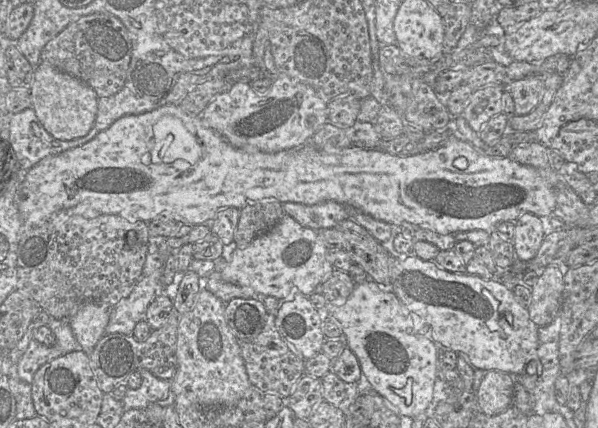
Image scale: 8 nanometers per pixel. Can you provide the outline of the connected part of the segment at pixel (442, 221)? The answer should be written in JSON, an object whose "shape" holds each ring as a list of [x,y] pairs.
{"shape":[[[172,104],[138,115],[125,115],[116,120],[109,128],[99,132],[89,142],[62,153],[51,155],[27,170],[21,176],[21,200],[19,212],[21,213],[21,216],[23,216],[23,222],[26,217],[35,210],[51,212],[66,210],[86,218],[114,214],[119,215],[128,221],[142,220],[145,222],[152,221],[157,215],[165,215],[166,218],[171,218],[185,225],[210,224],[209,226],[211,228],[211,221],[220,209],[226,207],[241,209],[250,204],[269,201],[278,201],[281,203],[295,202],[305,205],[314,205],[325,201],[336,201],[349,208],[367,213],[392,226],[399,226],[404,222],[409,222],[420,228],[428,229],[439,234],[455,234],[472,230],[491,231],[494,230],[499,223],[505,221],[515,222],[525,213],[532,213],[541,218],[549,218],[553,215],[556,205],[555,193],[552,187],[535,168],[520,164],[510,156],[492,157],[489,155],[482,155],[468,142],[458,139],[453,136],[452,133],[447,144],[443,147],[432,151],[424,151],[412,156],[396,156],[378,148],[345,148],[339,152],[325,152],[313,146],[311,140],[302,146],[289,150],[267,153],[233,147],[215,131],[206,127],[202,123],[200,116],[194,116],[187,113],[179,104]]]}

